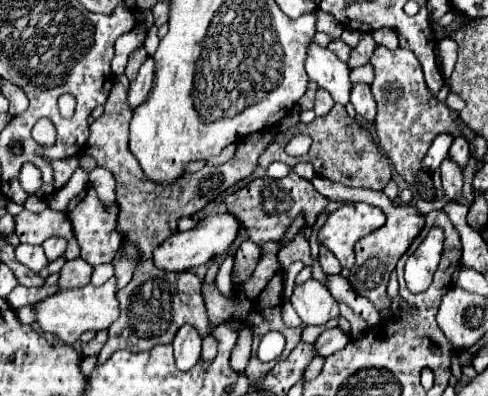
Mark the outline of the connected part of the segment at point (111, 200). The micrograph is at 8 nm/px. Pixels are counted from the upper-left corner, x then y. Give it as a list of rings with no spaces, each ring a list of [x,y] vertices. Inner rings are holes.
[[[96,167],[90,173],[90,185],[98,191],[98,197],[106,203],[106,205],[114,205],[116,203],[116,195],[114,195],[114,175],[102,167]]]

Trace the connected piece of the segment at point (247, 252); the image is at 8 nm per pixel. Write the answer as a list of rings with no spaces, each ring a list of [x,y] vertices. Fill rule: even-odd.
[[[246,239],[238,251],[236,251],[236,263],[234,263],[234,271],[236,271],[236,279],[248,279],[248,275],[252,275],[258,257],[260,255],[260,247],[256,243],[252,243],[250,239]]]

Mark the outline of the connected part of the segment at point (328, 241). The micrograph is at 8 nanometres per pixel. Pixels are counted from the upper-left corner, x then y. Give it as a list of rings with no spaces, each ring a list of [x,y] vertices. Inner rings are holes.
[[[368,203],[344,205],[330,213],[318,231],[318,243],[336,255],[342,267],[350,269],[354,263],[354,245],[368,233],[386,223],[382,209]]]

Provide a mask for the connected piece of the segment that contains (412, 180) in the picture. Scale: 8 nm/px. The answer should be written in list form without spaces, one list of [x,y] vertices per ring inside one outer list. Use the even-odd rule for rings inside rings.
[[[376,47],[370,63],[374,67],[374,81],[370,89],[378,103],[376,133],[380,139],[380,147],[392,161],[398,175],[412,187],[422,185],[420,197],[424,201],[434,201],[436,189],[420,183],[418,173],[422,171],[422,159],[428,153],[428,147],[432,145],[432,139],[436,139],[436,135],[442,135],[444,131],[448,131],[448,135],[452,135],[454,139],[466,137],[460,125],[456,123],[458,115],[450,111],[444,103],[440,103],[436,95],[432,95],[432,91],[428,91],[424,75],[422,75],[422,67],[412,51],[402,47],[394,51],[386,47]]]

